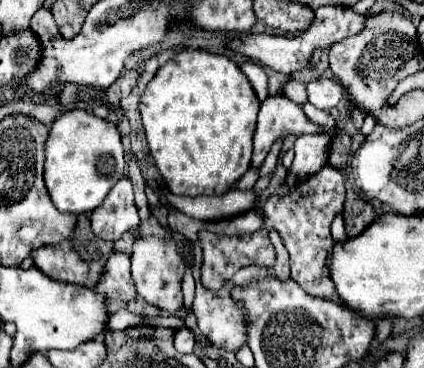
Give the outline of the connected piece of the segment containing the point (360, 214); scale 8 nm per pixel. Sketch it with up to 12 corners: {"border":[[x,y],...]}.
{"border":[[349,189],[343,219],[357,237],[375,221],[369,201]]}

